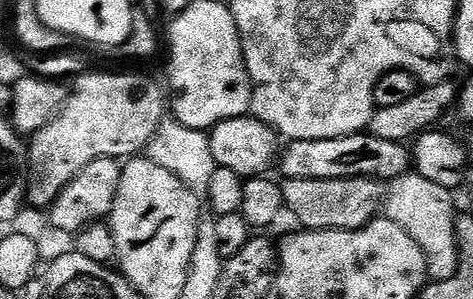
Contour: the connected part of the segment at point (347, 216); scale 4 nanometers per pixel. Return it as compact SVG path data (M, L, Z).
M346 176L336 180L301 178L282 181L286 211L300 220L307 230L357 230L370 224L384 211L385 188L371 176Z

